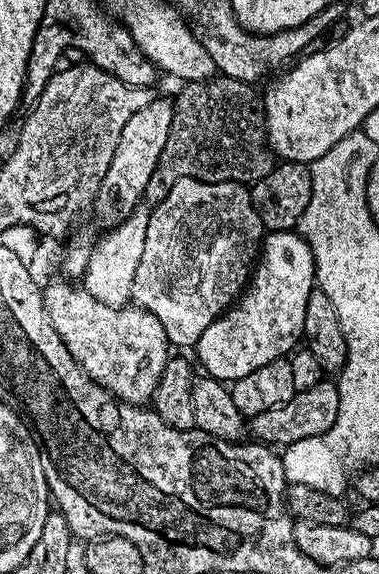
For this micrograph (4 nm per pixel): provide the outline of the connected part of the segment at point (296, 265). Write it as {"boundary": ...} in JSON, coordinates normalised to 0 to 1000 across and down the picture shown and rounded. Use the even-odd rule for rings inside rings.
{"boundary":[[[784,399],[710,402],[694,413],[691,434],[649,503],[594,547],[583,547],[570,559],[549,564],[549,571],[538,571],[538,585],[528,585],[517,599],[522,624],[544,643],[536,646],[588,669],[612,669],[654,655],[654,648],[675,648],[675,641],[718,634],[718,627],[755,624],[789,601],[797,589],[802,542],[813,537],[813,516],[831,502],[823,432],[797,416],[797,409]]]}

